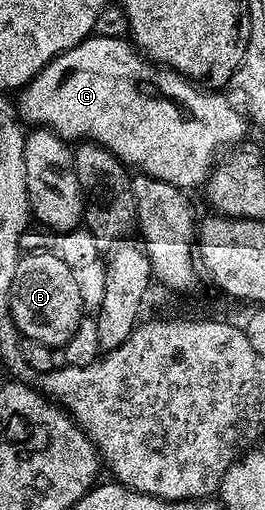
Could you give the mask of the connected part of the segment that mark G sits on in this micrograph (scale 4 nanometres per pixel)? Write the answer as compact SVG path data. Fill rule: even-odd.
M91 36L76 44L76 48L53 58L27 86L22 87L16 98L16 113L23 123L31 122L31 127L48 129L63 140L99 142L116 155L123 166L135 166L135 171L148 178L164 180L189 191L190 186L201 187L205 183L223 148L247 137L248 122L243 111L222 94L225 93L203 89L175 70L167 70L142 57L134 43L126 38Z

